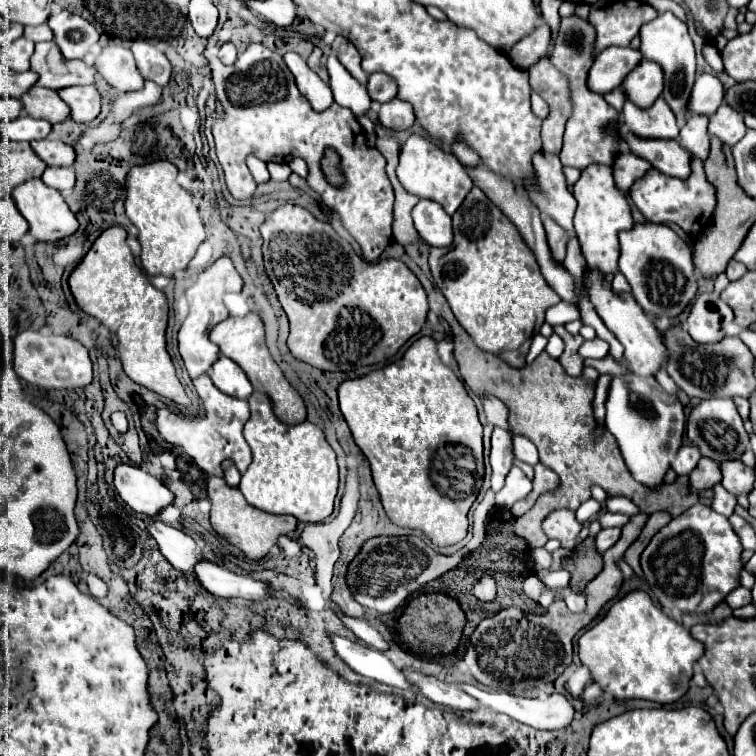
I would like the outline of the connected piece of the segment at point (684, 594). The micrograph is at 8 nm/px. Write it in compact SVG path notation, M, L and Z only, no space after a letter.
M694 504L690 510L666 524L650 540L650 544L642 552L642 570L656 600L664 610L678 608L680 612L708 612L708 608L714 608L720 600L724 600L730 590L738 588L738 572L742 570L740 554L740 540L734 534L728 518L716 514L706 504Z

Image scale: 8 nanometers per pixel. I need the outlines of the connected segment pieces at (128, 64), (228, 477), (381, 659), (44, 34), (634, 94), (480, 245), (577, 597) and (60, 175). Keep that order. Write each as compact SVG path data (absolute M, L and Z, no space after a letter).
M122 46L104 48L96 60L96 70L120 94L140 90L144 86L144 78L140 76L134 56L128 48Z
M224 460L224 462L222 462L222 470L224 470L224 480L226 480L230 486L238 486L238 484L240 484L240 472L238 472L238 468L232 464L232 460Z
M328 634L328 636L330 636L330 642L332 642L338 658L348 668L352 668L356 674L372 678L380 684L388 684L392 688L412 690L408 680L404 680L404 674L382 652L378 652L370 646L364 646L364 644L356 644L338 634Z
M40 24L40 26L26 26L24 28L24 38L32 40L32 42L46 42L46 40L52 40L54 34L48 28L48 24Z
M642 60L624 80L620 86L626 94L626 100L636 104L638 108L650 108L662 92L662 72L660 66L652 64L650 60Z
M478 186L472 188L472 192L464 198L462 206L452 216L452 226L452 246L428 250L428 262L434 284L442 290L456 320L462 324L462 328L470 334L470 338L480 350L500 356L512 368L520 368L526 364L526 354L530 350L532 338L540 332L544 324L546 310L558 304L560 296L556 296L556 292L544 280L534 252L524 244L516 226L488 196L484 196L484 192Z
M570 592L566 594L566 606L572 610L572 612L582 612L586 608L586 598L584 594L576 594L576 592Z
M46 168L42 174L42 182L66 196L74 188L74 168Z

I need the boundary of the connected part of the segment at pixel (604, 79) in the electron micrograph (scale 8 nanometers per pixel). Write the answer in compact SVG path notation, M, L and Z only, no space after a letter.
M606 48L596 58L588 72L588 88L592 92L612 92L620 80L642 60L640 50L632 48Z

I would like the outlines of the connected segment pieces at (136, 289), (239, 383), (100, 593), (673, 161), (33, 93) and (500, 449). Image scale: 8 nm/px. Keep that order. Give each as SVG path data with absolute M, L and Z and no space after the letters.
M112 226L102 236L98 236L90 252L70 274L68 284L76 304L100 324L110 328L112 344L118 350L126 376L182 408L192 408L192 400L178 382L174 364L166 350L168 300L164 292L154 288L150 278L136 266L126 244L126 230Z
M220 354L220 358L216 360L216 364L212 366L212 376L210 378L212 378L214 386L220 392L228 394L228 396L246 400L252 394L252 384L246 378L244 370L234 360L230 360L224 354Z
M88 574L88 576L86 576L86 582L88 582L90 594L92 594L94 598L104 598L104 596L106 596L108 586L106 586L106 582L104 582L102 578L98 578L96 574Z
M622 132L624 140L628 140L630 152L636 152L644 160L652 164L652 168L686 180L692 174L692 154L686 152L676 140L640 140L630 136L630 132Z
M34 86L24 94L22 104L26 114L48 120L50 124L58 124L70 118L70 106L58 96L56 90Z
M494 428L492 432L492 450L490 450L490 466L492 466L492 490L498 492L504 486L504 478L512 468L512 440L508 432L502 428Z

